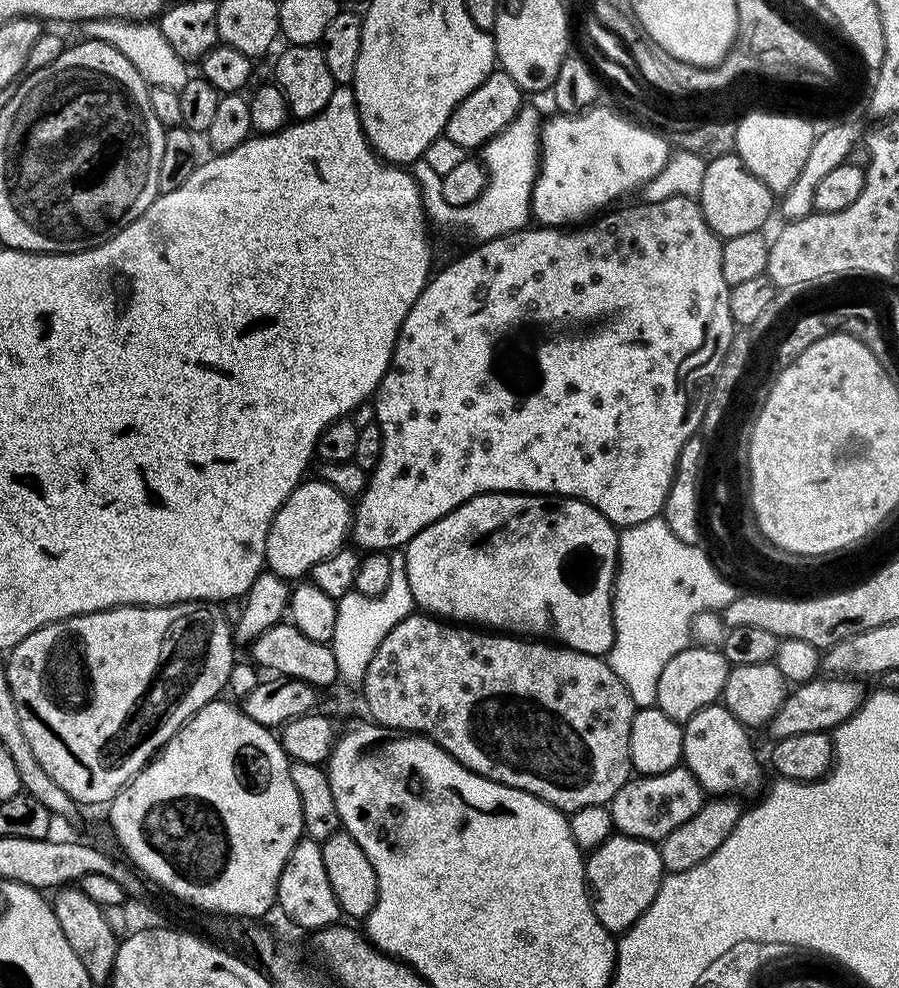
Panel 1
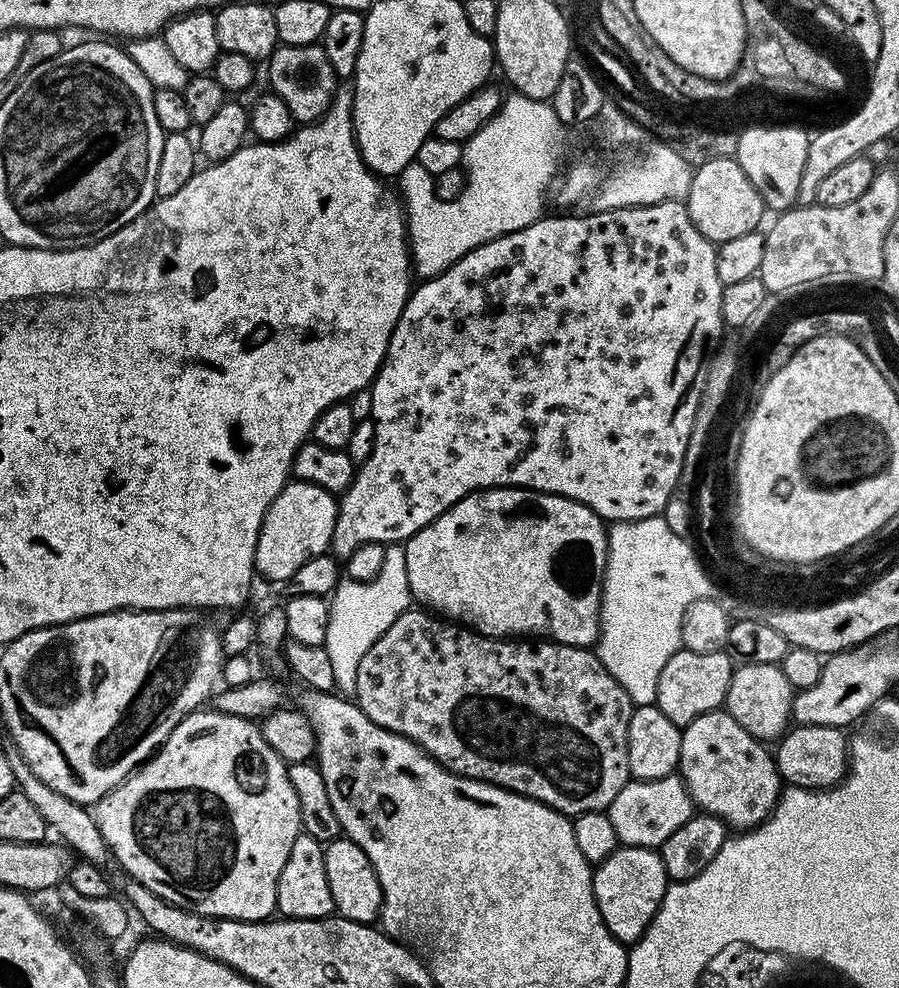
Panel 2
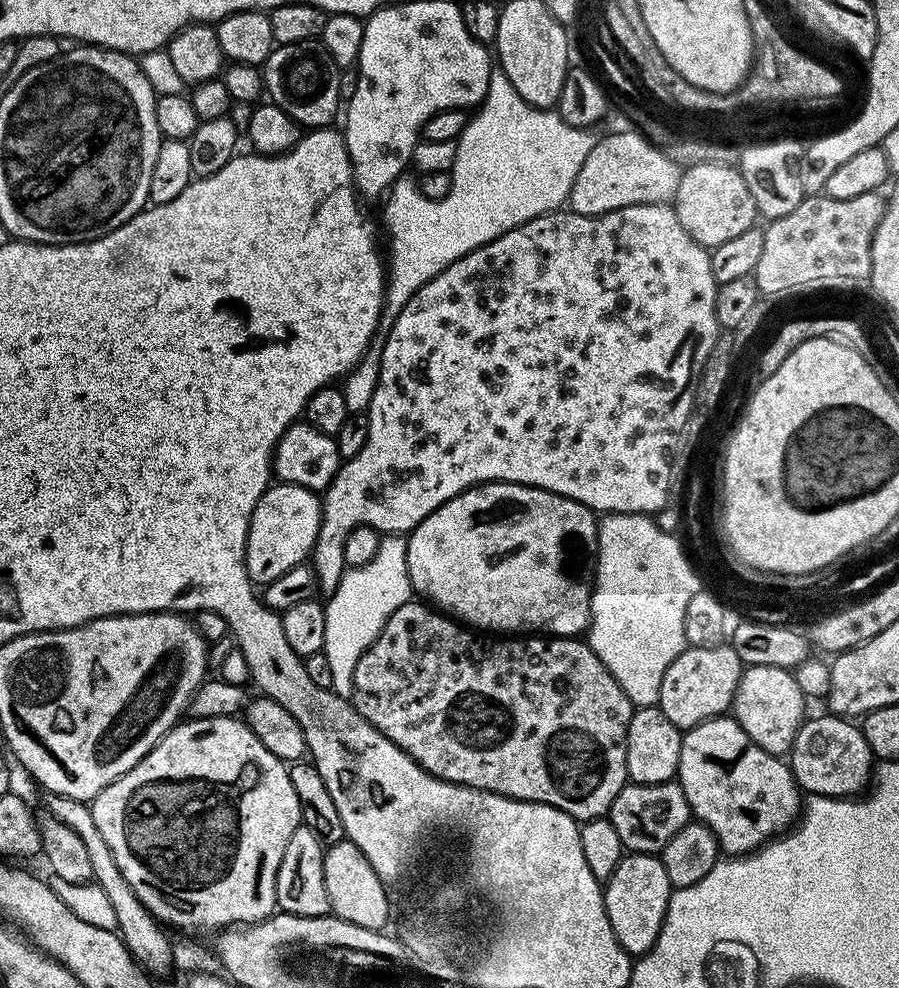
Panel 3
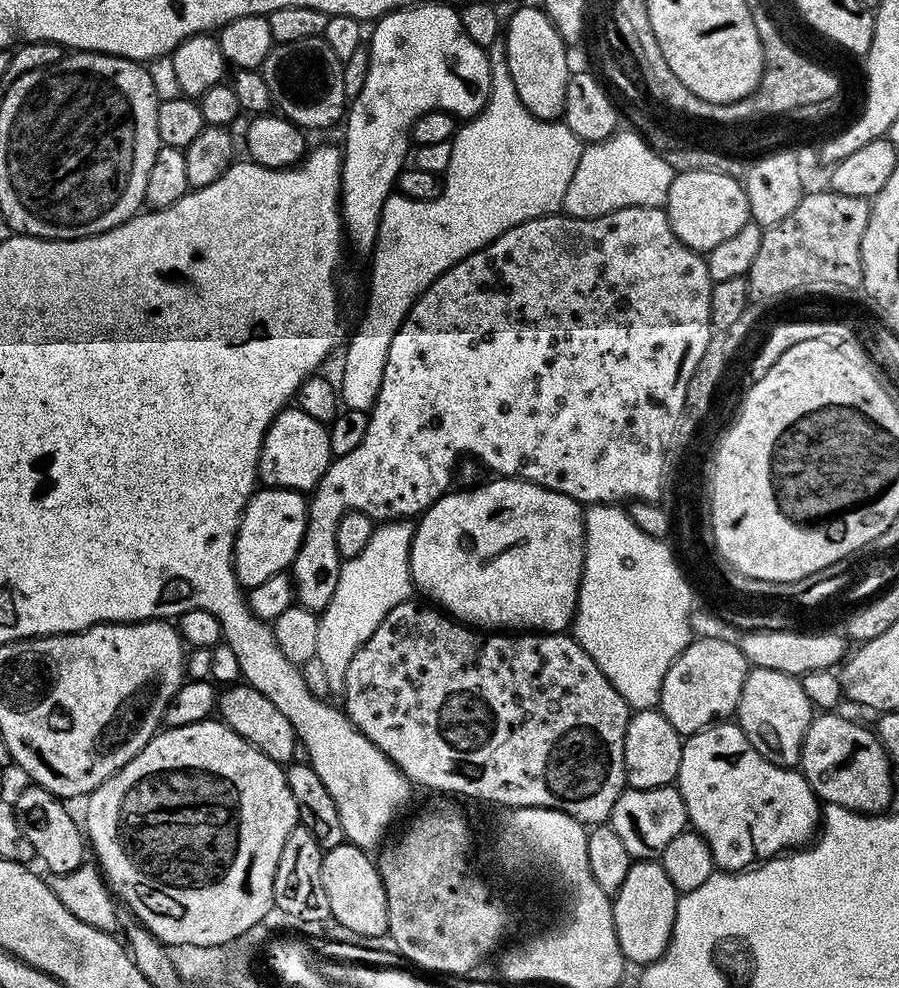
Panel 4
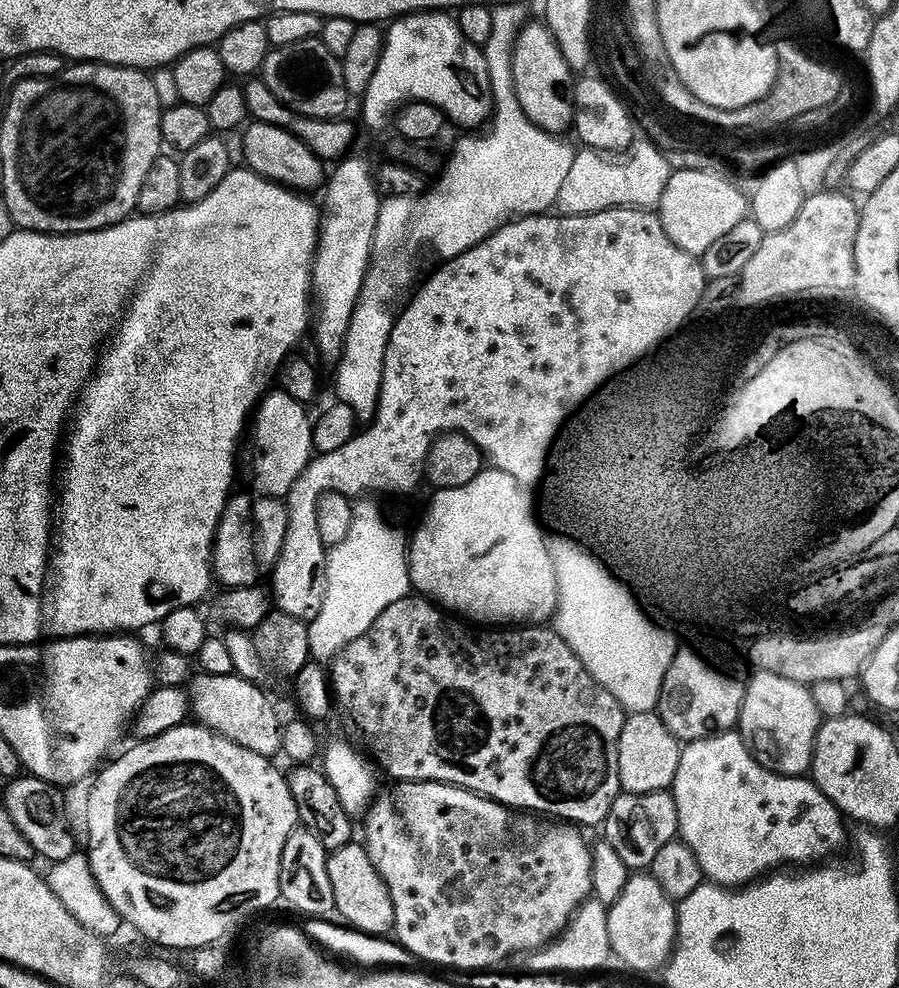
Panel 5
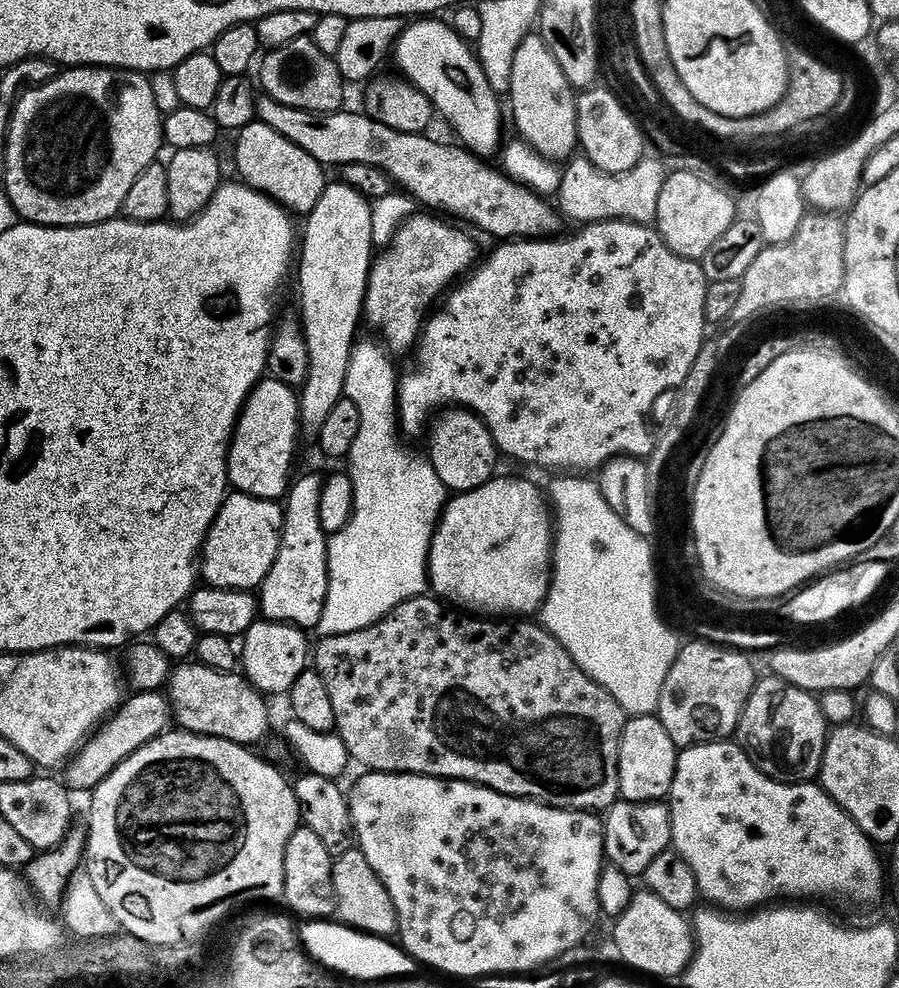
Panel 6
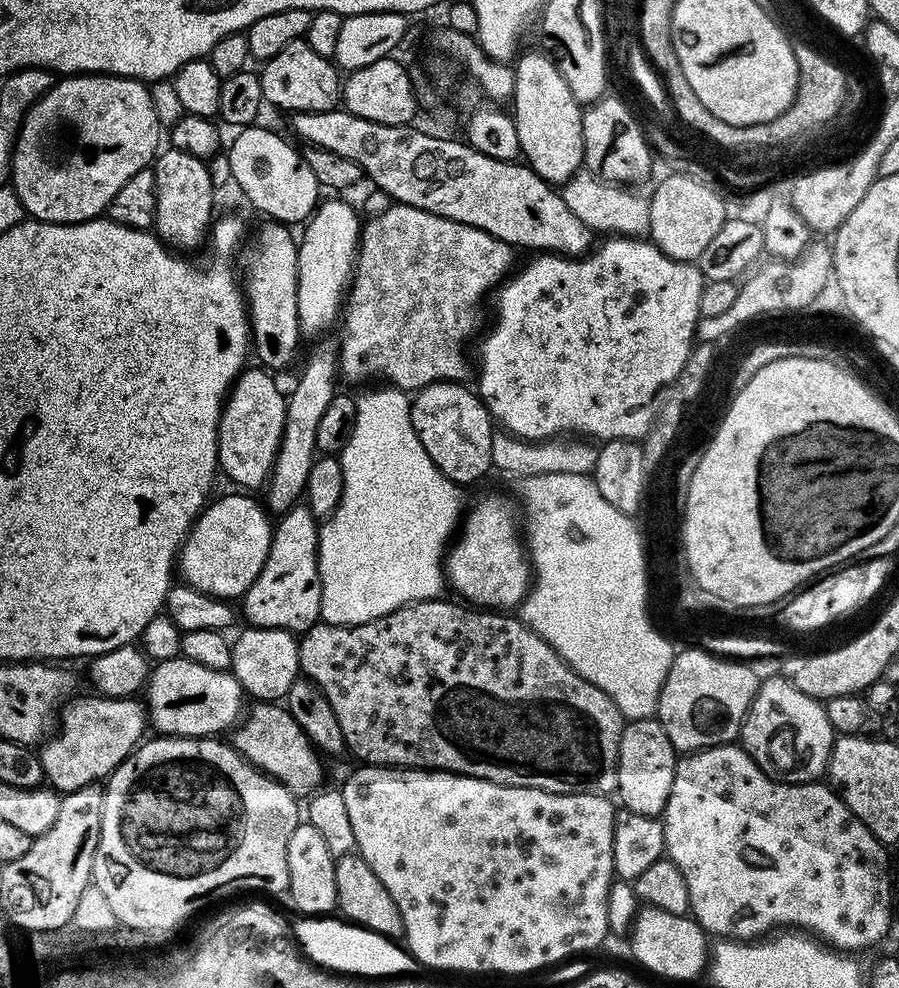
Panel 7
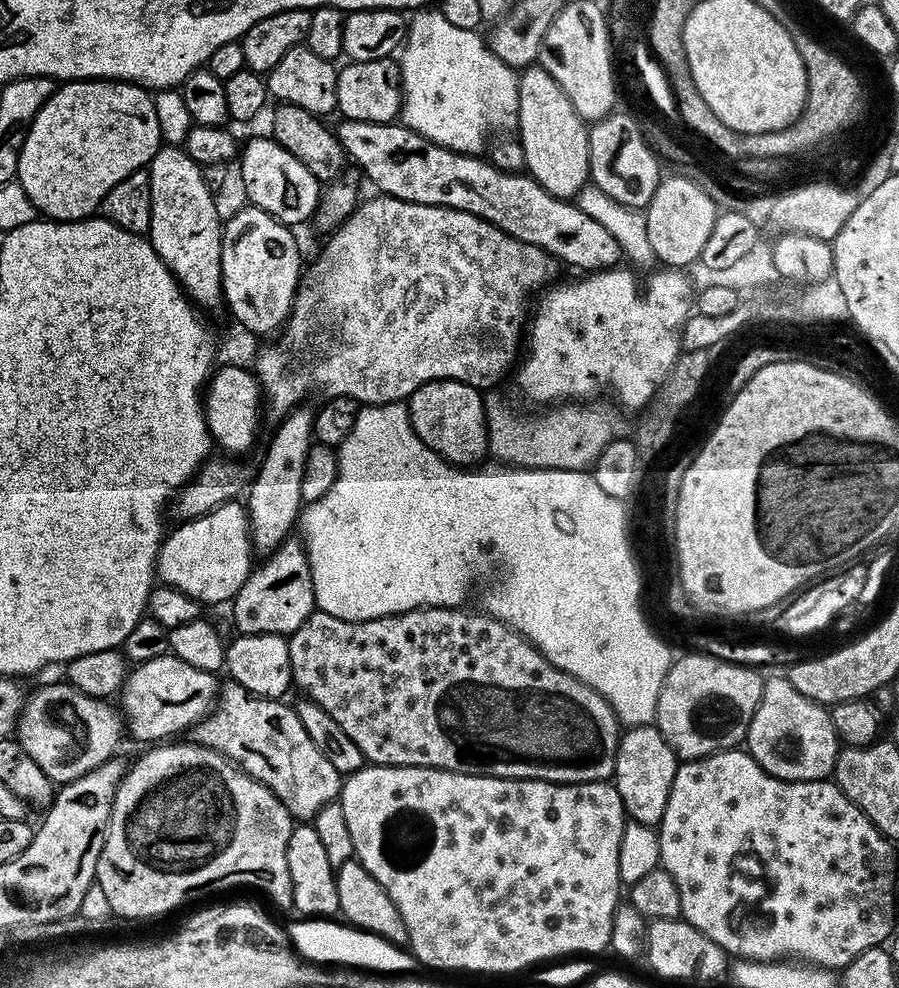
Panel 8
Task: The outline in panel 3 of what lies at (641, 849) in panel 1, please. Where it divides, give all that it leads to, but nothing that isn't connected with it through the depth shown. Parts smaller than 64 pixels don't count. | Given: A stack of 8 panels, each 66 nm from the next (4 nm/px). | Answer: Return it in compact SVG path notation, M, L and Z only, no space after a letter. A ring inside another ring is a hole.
M647 852L625 854L612 877L603 885L602 891L610 926L625 952L649 952L658 938L674 891L670 878L666 878L666 866L662 866L659 855Z

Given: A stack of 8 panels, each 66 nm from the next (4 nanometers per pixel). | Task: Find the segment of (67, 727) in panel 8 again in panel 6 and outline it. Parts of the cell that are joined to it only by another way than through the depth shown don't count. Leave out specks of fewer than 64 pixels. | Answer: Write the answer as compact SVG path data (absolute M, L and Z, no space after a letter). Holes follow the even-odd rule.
M133 691L132 697L125 699L120 707L97 727L96 731L81 744L76 755L63 765L62 780L69 789L87 793L96 788L118 762L125 760L134 750L138 750L146 742L165 731L170 724L170 709L168 697L163 691L139 692ZM169 720L169 724L168 724Z

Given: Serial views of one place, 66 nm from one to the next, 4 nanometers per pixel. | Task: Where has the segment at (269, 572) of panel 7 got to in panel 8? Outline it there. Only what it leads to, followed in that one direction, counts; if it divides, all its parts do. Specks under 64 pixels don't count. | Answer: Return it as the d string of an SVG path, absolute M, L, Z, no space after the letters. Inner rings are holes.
M289 538L267 557L264 565L253 567L242 590L230 601L235 631L240 634L274 634L285 638L292 635L310 614L317 611L314 582L308 565L308 551L300 538Z

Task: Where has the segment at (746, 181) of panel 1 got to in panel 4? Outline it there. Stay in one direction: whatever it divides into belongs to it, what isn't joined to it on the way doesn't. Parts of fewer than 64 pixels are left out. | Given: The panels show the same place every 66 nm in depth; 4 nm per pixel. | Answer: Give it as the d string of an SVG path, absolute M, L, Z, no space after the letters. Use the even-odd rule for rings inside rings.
M707 170L675 173L669 188L666 211L676 237L687 248L701 254L707 254L725 238L738 234L742 226L750 223L752 214L748 195L739 179L726 174L712 174Z

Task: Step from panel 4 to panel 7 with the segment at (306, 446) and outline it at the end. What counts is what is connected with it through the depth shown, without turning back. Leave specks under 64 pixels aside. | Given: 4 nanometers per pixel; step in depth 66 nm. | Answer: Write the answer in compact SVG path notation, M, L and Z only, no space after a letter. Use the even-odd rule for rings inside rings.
M245 367L236 377L236 383L228 391L228 399L220 411L220 424L216 427L216 462L221 473L224 472L237 484L240 490L263 489L272 474L272 467L282 442L286 422L285 393L280 393L271 371L263 367Z

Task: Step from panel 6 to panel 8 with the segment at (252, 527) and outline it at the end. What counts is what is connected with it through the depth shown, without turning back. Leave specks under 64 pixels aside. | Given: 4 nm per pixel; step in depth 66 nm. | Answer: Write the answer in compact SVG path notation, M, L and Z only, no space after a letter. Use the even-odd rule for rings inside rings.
M229 502L218 506L212 512L199 516L196 520L185 520L175 525L177 528L167 533L164 543L160 545L160 553L156 559L156 574L161 584L169 584L172 588L182 590L190 598L194 598L201 606L208 604L227 605L242 590L242 582L251 574L254 561L252 547L252 530L248 526L248 509L243 503Z

